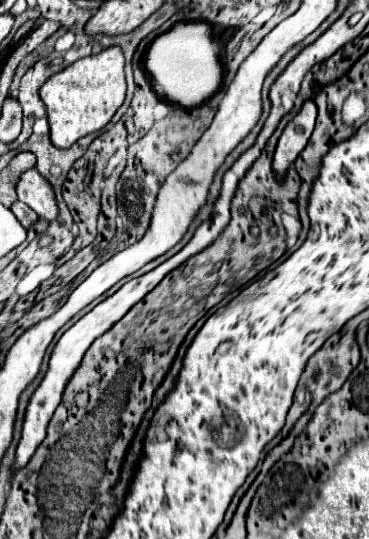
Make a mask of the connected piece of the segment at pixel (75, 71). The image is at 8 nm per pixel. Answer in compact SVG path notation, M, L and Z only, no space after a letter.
M108 47L98 55L78 59L76 63L54 73L40 89L50 123L50 139L58 149L72 147L78 139L100 131L112 119L126 97L124 55L118 47Z

